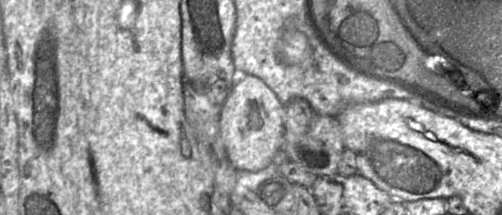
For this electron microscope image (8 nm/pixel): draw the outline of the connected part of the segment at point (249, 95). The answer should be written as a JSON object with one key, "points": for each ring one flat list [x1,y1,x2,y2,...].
{"points":[[239,75,220,114,220,135,228,158,237,170,266,168,285,141,285,108,277,95,258,77]]}

